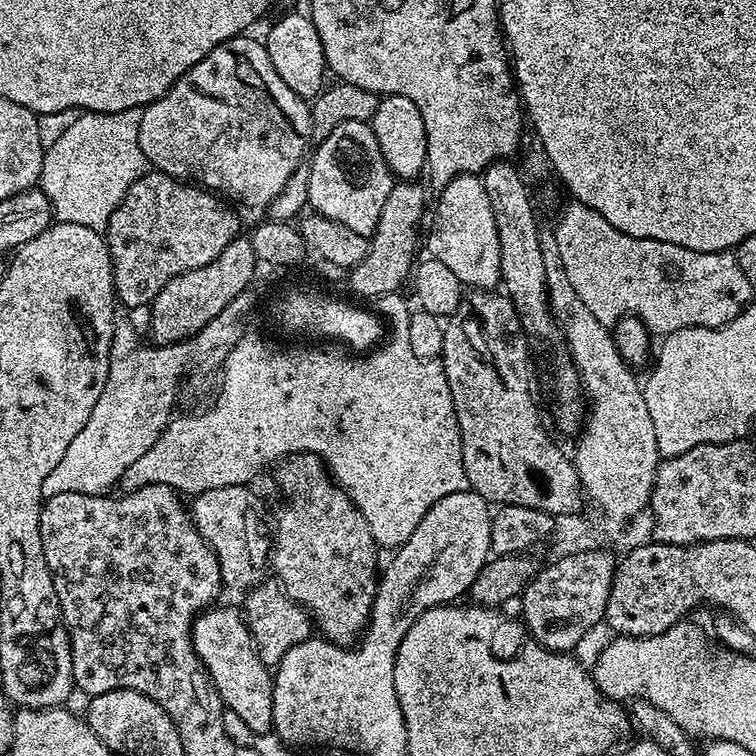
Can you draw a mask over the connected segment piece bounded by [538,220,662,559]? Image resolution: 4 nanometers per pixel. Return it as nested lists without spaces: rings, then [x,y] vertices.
[[[540,221],[538,242],[541,243],[545,265],[548,302],[562,336],[566,338],[570,362],[580,374],[588,405],[585,422],[575,441],[576,452],[573,451],[572,461],[584,489],[589,512],[559,523],[558,531],[548,542],[549,557],[559,559],[586,550],[605,549],[626,522],[645,511],[662,457],[658,453],[641,381],[636,380],[635,371],[622,358],[609,327],[599,322],[575,293],[559,254],[555,225],[551,221]]]

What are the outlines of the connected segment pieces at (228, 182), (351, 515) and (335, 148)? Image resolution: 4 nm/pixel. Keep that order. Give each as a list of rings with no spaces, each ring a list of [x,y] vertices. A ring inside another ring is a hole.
[[[241,34],[214,46],[214,50],[210,50],[210,54],[202,58],[202,62],[194,62],[194,66],[190,66],[190,70],[186,70],[186,74],[182,74],[182,78],[178,78],[178,82],[174,82],[174,86],[170,86],[166,94],[162,94],[162,98],[158,98],[152,104],[147,104],[141,114],[138,141],[149,165],[155,171],[175,176],[177,180],[203,186],[229,201],[237,200],[238,203],[245,204],[248,208],[264,210],[274,198],[278,198],[278,194],[282,194],[286,182],[290,182],[290,174],[294,174],[294,170],[305,159],[309,151],[312,138],[312,110],[309,101],[294,94],[294,90],[290,90],[290,86],[286,86],[286,82],[278,78],[278,70],[274,70],[274,62],[270,62],[270,54],[265,50],[263,43],[259,39],[251,40],[250,37],[251,35]]]
[[[301,452],[275,465],[276,484],[289,496],[288,508],[274,520],[274,535],[270,553],[270,568],[290,599],[308,609],[313,625],[323,639],[332,644],[352,646],[363,636],[374,606],[378,567],[376,539],[356,503],[332,479],[327,464],[313,452]]]
[[[343,120],[330,130],[323,142],[315,145],[311,156],[308,164],[309,205],[319,215],[342,222],[342,226],[350,226],[354,234],[371,237],[378,226],[378,218],[382,218],[382,206],[386,206],[386,198],[390,198],[394,183],[371,123],[366,120]]]

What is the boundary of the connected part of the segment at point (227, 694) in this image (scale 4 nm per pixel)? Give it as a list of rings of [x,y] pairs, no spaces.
[[[213,606],[200,613],[192,624],[192,645],[208,672],[208,678],[218,690],[225,708],[246,721],[246,726],[264,738],[272,732],[274,718],[273,673],[256,653],[252,631],[244,621],[243,611],[236,608]]]

